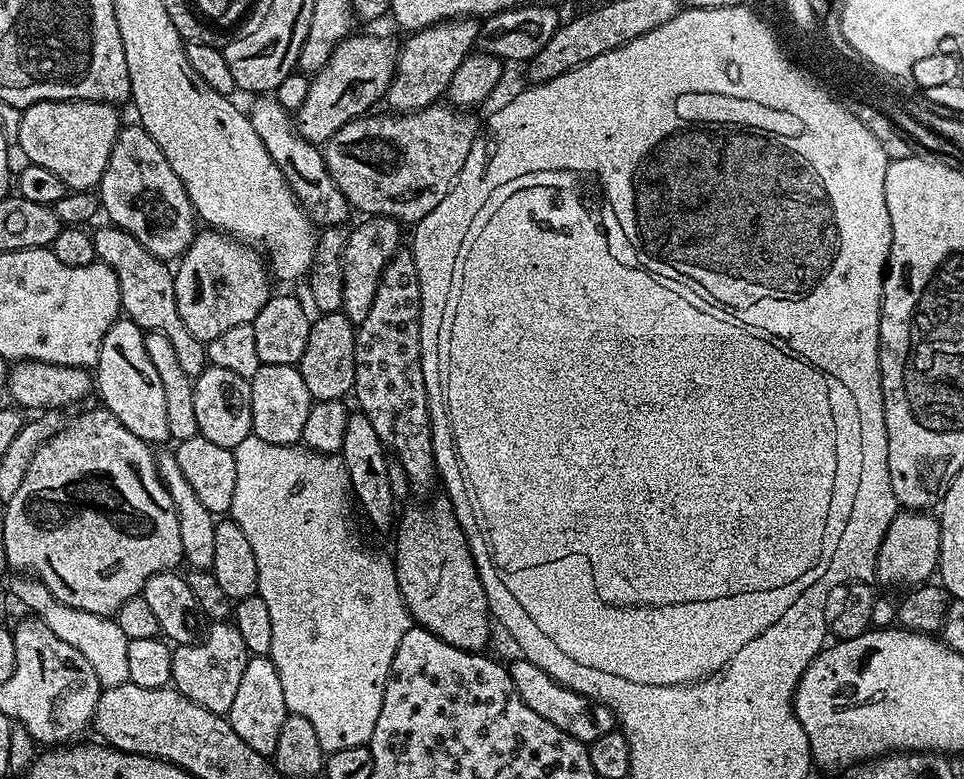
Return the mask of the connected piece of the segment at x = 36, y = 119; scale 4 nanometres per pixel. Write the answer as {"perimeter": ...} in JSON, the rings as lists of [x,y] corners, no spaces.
{"perimeter":[[[43,100],[31,104],[20,114],[20,138],[18,148],[24,151],[24,160],[37,164],[50,174],[54,174],[63,182],[65,189],[86,192],[95,189],[100,183],[102,174],[108,168],[110,150],[114,150],[114,142],[118,138],[122,121],[115,107],[100,104],[96,100]]]}

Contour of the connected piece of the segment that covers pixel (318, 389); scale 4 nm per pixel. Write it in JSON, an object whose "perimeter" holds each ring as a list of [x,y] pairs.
{"perimeter":[[[344,311],[326,312],[317,315],[312,321],[310,338],[306,338],[306,350],[302,353],[299,370],[302,382],[306,382],[306,390],[312,395],[313,401],[344,400],[355,389],[354,374],[356,373],[356,329],[357,325],[346,318]]]}

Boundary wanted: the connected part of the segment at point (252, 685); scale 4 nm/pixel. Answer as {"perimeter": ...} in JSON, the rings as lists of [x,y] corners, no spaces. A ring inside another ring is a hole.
{"perimeter":[[[249,655],[246,662],[246,670],[242,670],[242,682],[230,705],[226,717],[228,725],[258,754],[272,757],[278,746],[278,733],[282,731],[282,722],[290,715],[286,706],[286,694],[282,694],[282,678],[278,678],[278,670],[274,666],[271,655],[253,656]]]}

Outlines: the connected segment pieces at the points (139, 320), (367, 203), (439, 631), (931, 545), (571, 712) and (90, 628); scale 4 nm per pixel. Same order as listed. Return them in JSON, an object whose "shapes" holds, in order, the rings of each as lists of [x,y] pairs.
{"shapes":[[[[115,226],[95,229],[92,232],[94,250],[99,263],[108,264],[118,278],[120,291],[120,306],[123,315],[133,320],[145,332],[166,334],[170,338],[170,346],[174,346],[182,370],[190,377],[201,376],[204,369],[209,367],[208,349],[205,341],[194,338],[190,330],[186,330],[186,322],[182,322],[182,314],[178,314],[176,301],[176,278],[173,269],[165,261],[159,260],[138,238],[134,238],[126,230]]],[[[444,102],[431,104],[417,112],[372,115],[376,114],[359,116],[330,137],[322,148],[324,161],[338,190],[342,190],[357,213],[364,212],[360,214],[365,217],[389,216],[391,220],[399,220],[401,225],[415,225],[417,220],[426,218],[442,198],[446,198],[462,166],[466,166],[466,154],[470,154],[478,135],[478,124],[476,128],[476,120],[472,117],[475,115]]],[[[436,496],[425,508],[408,508],[399,517],[394,528],[396,534],[396,581],[400,587],[400,597],[404,599],[407,615],[412,616],[419,627],[433,632],[442,642],[460,648],[464,652],[483,653],[488,644],[488,635],[494,629],[490,619],[488,595],[480,581],[480,571],[476,569],[477,557],[468,549],[468,540],[452,513],[452,504],[444,496]]],[[[900,510],[892,517],[886,530],[886,538],[878,550],[876,580],[884,584],[919,586],[929,583],[937,575],[940,566],[940,521],[928,510]]],[[[516,658],[513,664],[507,665],[507,669],[522,702],[526,702],[526,706],[530,706],[534,714],[546,718],[546,722],[551,722],[553,726],[558,726],[558,730],[570,734],[570,738],[578,738],[584,744],[590,745],[594,738],[602,738],[602,734],[617,731],[616,715],[605,704],[598,702],[586,692],[562,686],[554,678],[550,678],[546,670],[534,666],[534,662]]],[[[16,578],[10,587],[13,597],[16,596],[28,607],[27,611],[31,615],[37,616],[46,626],[50,626],[52,633],[74,647],[84,658],[94,667],[94,672],[99,678],[101,687],[113,688],[114,686],[125,684],[129,681],[129,670],[127,669],[127,647],[129,640],[122,629],[118,627],[118,622],[112,616],[99,616],[90,614],[81,608],[66,606],[46,590],[42,581],[35,578]]]]}

